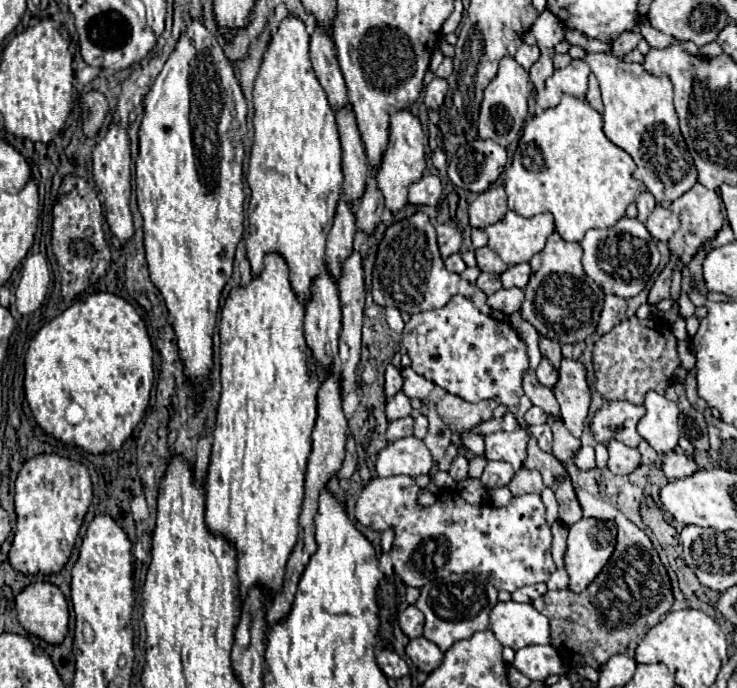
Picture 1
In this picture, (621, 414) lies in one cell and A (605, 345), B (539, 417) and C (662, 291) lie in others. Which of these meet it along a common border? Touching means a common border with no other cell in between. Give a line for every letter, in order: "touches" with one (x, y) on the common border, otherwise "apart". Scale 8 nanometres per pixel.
A: touches (625, 401)
B: apart
C: apart

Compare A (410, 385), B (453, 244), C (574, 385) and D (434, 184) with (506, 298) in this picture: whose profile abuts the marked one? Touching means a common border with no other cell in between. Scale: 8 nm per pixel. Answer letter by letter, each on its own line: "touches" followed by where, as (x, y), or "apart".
A: apart
B: apart
C: apart
D: apart

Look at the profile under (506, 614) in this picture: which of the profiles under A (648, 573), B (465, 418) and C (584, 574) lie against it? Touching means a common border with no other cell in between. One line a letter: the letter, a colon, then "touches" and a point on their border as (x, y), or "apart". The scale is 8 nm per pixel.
A: touches (547, 619)
B: apart
C: apart

